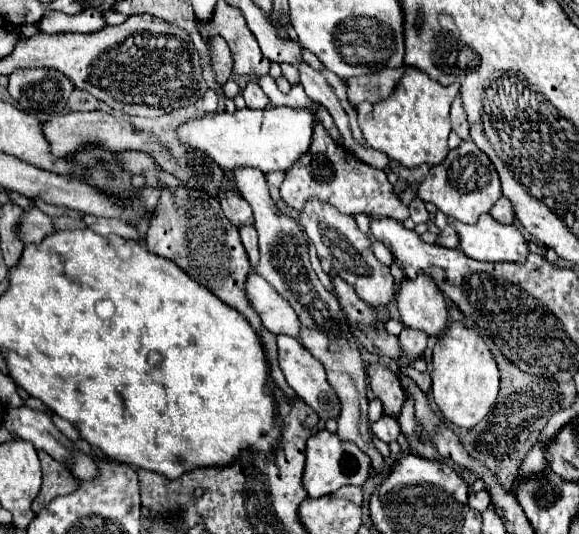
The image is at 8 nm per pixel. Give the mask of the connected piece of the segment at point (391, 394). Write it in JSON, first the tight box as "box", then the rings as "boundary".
{"box":[367,365,405,417],"boundary":[[[369,365],[367,375],[375,397],[383,403],[383,415],[395,417],[405,403],[405,393],[397,375],[383,365]]]}

